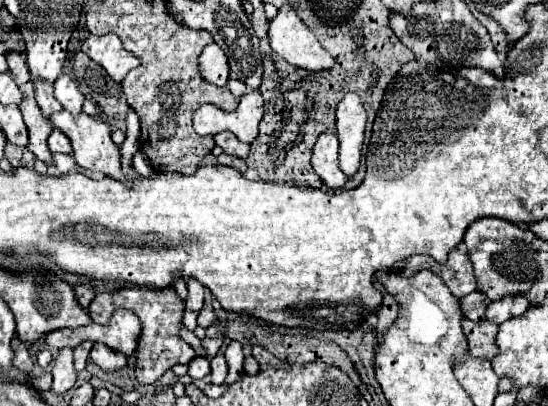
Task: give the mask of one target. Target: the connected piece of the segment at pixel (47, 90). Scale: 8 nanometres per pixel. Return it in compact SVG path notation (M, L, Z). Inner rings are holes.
M33 76L33 86L35 86L37 104L41 106L41 110L43 110L43 114L45 114L47 118L49 118L51 112L61 110L61 104L59 104L59 102L55 100L55 96L53 96L53 84L51 84L51 82Z

